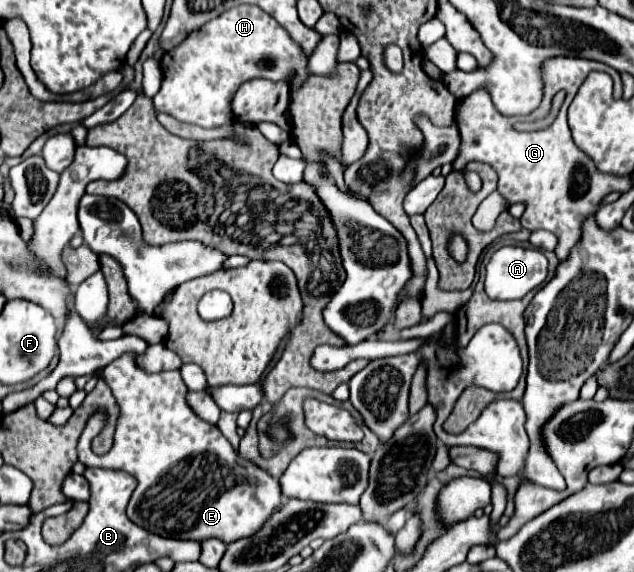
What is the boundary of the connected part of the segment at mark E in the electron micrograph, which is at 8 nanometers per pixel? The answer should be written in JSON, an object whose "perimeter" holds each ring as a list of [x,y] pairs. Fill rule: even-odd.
{"perimeter":[[[126,352],[110,362],[102,372],[104,382],[110,386],[112,396],[120,408],[120,416],[114,432],[114,446],[108,454],[96,456],[90,444],[78,444],[78,460],[92,468],[116,468],[132,474],[138,480],[138,488],[128,504],[128,518],[148,532],[182,538],[182,540],[206,540],[218,538],[224,544],[236,542],[238,538],[250,538],[258,532],[274,510],[282,508],[284,496],[276,478],[266,474],[254,462],[246,462],[232,444],[222,436],[218,426],[210,426],[200,420],[184,400],[186,386],[178,370],[162,374],[146,374],[134,364],[134,354]]]}

